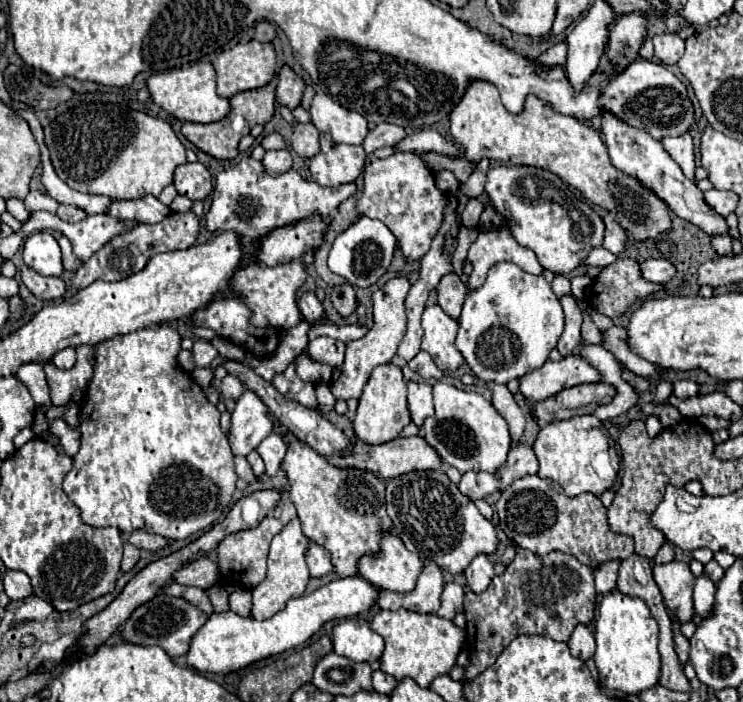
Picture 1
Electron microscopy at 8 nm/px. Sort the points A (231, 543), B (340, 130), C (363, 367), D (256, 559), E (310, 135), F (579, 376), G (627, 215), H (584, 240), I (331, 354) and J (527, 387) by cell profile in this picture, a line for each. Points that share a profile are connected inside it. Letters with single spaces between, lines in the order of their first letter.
A D
B
C
E
F J
G
H
I

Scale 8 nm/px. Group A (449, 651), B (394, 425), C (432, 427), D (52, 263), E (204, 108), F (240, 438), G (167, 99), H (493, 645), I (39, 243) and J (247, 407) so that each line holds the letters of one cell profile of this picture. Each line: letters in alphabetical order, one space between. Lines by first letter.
A
B
C
D I
E G
F J
H

